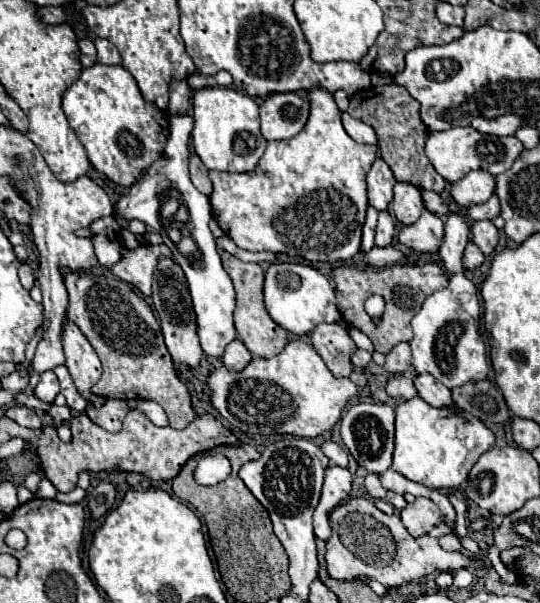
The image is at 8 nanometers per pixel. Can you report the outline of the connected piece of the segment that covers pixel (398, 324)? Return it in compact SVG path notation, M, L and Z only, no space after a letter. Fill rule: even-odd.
M395 263L385 269L373 269L373 267L357 269L351 265L343 265L343 267L335 269L335 285L337 285L339 311L341 311L343 319L349 321L349 325L359 327L363 333L367 333L369 339L373 341L375 351L381 351L383 355L387 355L395 345L399 345L403 341L409 343L413 339L411 319L415 317L415 313L419 313L423 301L431 293L449 285L449 279L447 279L445 271L435 263L427 263L427 265ZM375 293L385 299L385 313L383 313L383 321L379 325L373 325L369 315L363 309L365 299Z

